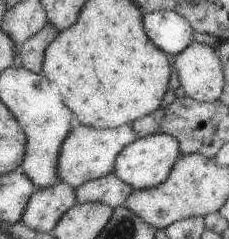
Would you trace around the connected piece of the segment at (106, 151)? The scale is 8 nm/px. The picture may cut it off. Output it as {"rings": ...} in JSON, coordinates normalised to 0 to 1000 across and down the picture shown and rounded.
{"rings":[[[332,515],[258,611],[240,724],[262,757],[297,766],[319,791],[371,762],[463,736],[493,720],[498,665],[515,632],[594,577],[594,556],[563,519],[485,540],[424,540],[393,523]]]}

